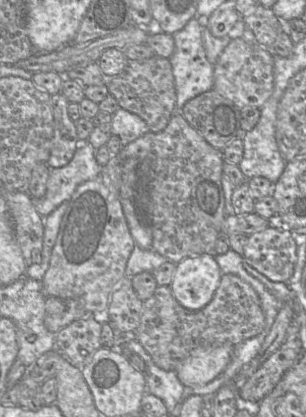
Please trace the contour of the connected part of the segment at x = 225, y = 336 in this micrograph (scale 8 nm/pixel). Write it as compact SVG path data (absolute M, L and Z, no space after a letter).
M222 274L212 300L196 311L181 306L170 286L158 286L153 295L143 303L141 322L134 337L156 366L166 371L176 371L178 364L195 348L225 342L235 346L259 335L264 327L265 316L256 291L238 276Z

